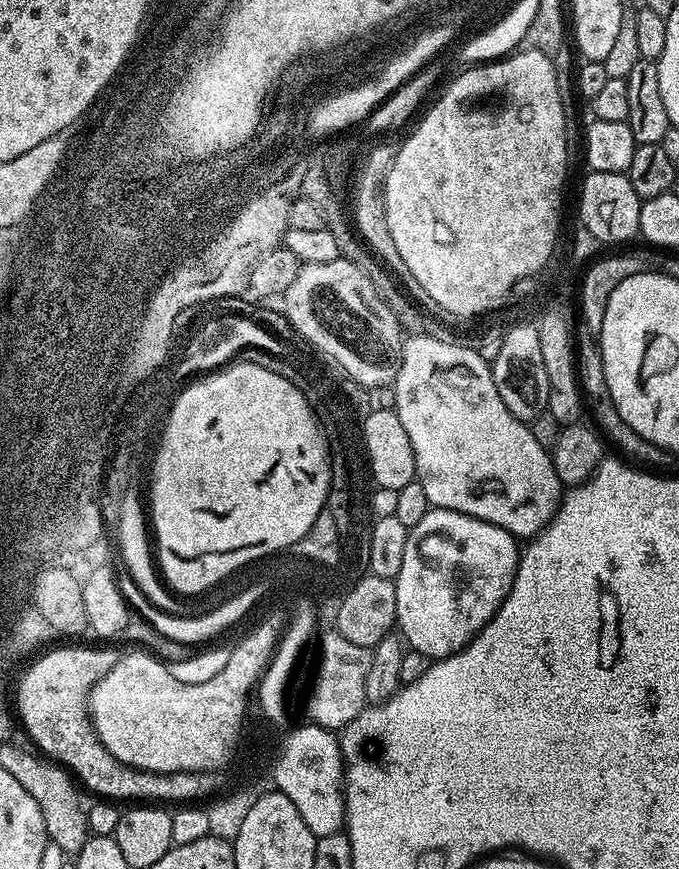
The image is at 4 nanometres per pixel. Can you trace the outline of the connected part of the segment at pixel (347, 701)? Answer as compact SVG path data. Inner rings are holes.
M329 630L322 638L320 636L319 642L320 665L316 668L312 689L308 692L307 719L319 727L343 730L366 707L364 687L372 653L362 646L354 646L354 642L346 642L346 638L335 630Z

